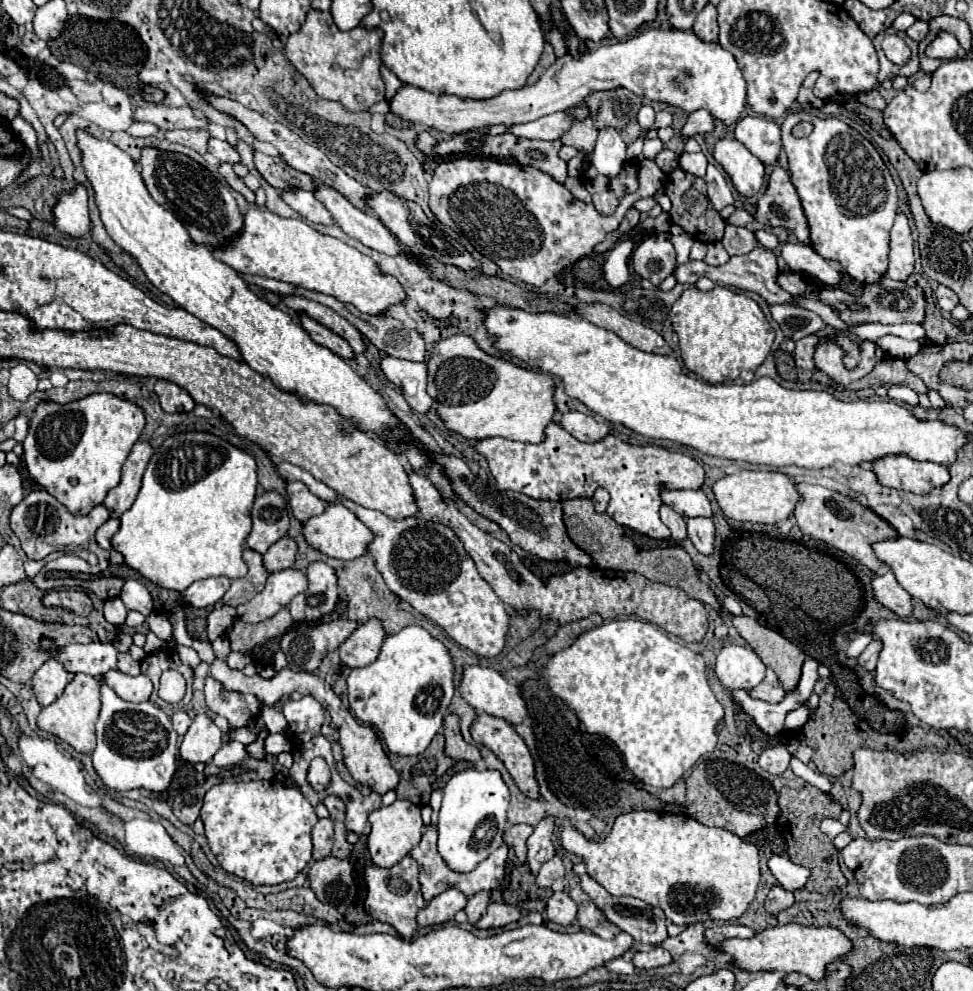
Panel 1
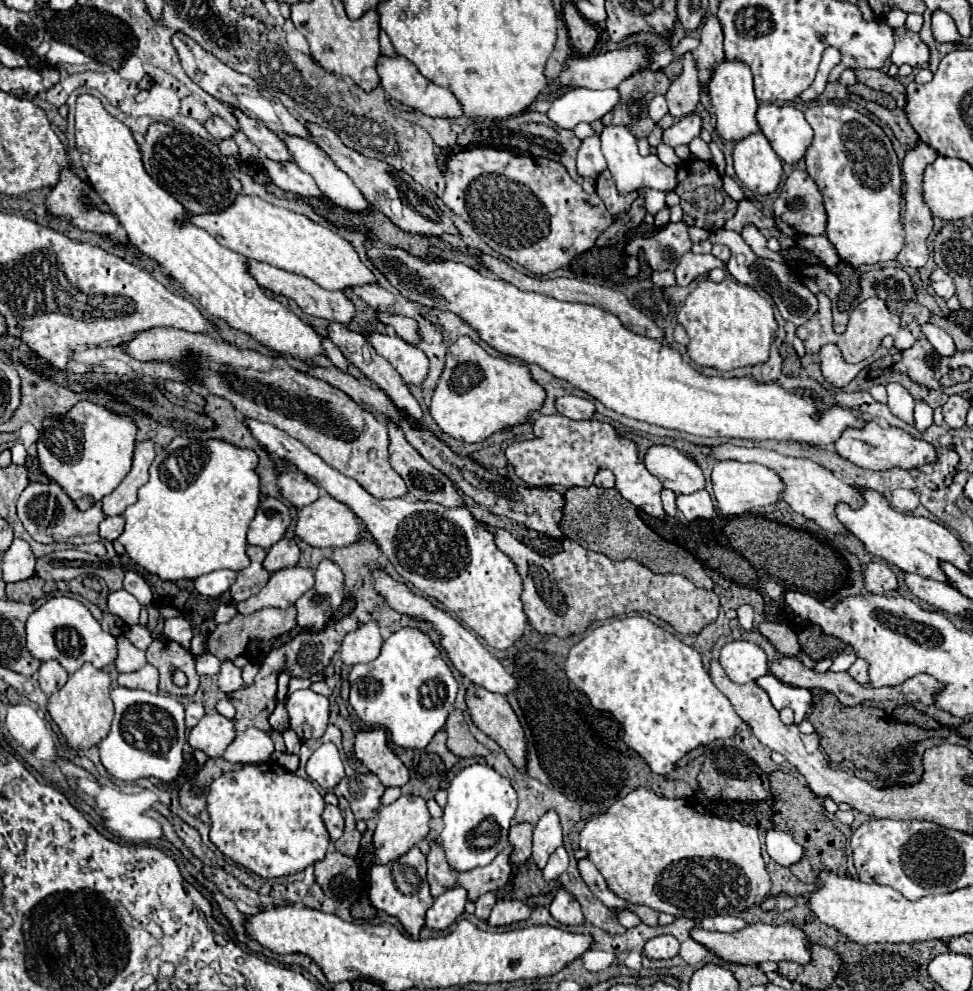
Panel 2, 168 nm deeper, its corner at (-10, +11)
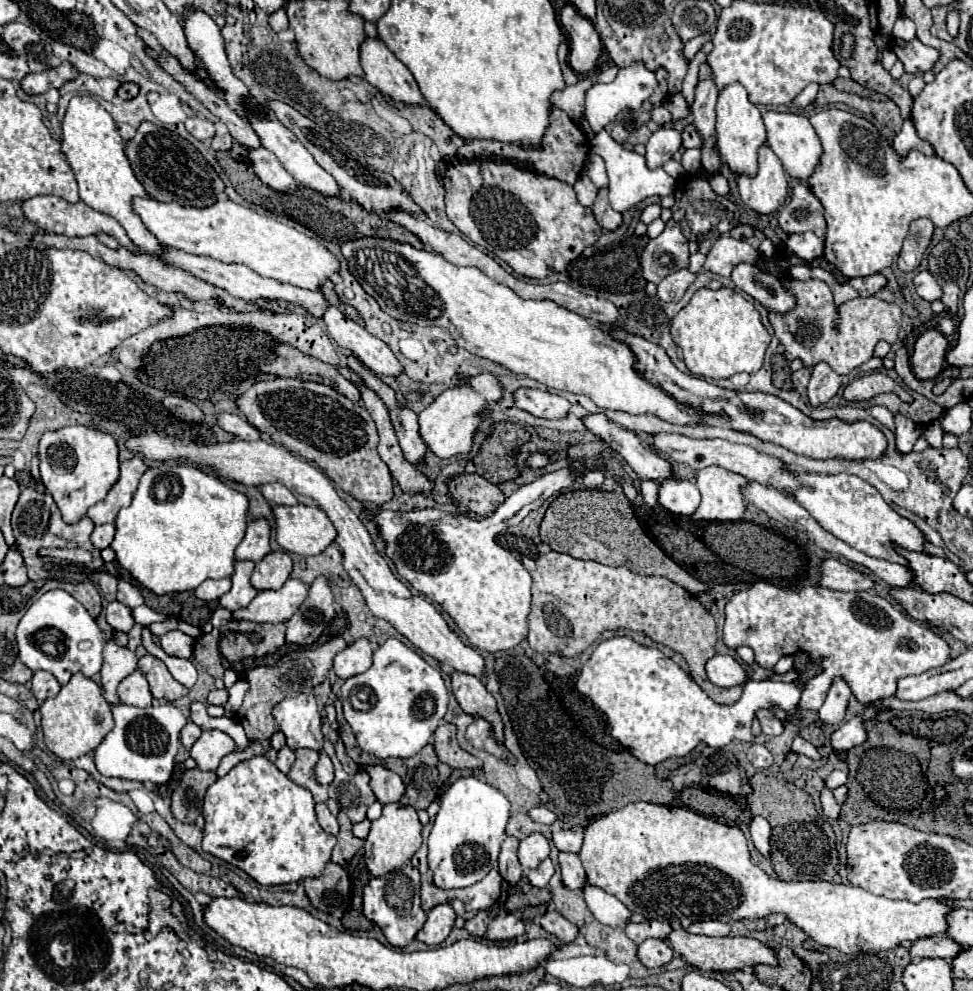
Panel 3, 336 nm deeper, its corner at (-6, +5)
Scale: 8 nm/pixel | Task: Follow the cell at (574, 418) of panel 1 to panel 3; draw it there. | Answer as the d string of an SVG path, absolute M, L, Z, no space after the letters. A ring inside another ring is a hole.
M520 388L516 392L516 406L538 418L556 418L556 420L566 418L572 408L572 404L558 394L528 388Z

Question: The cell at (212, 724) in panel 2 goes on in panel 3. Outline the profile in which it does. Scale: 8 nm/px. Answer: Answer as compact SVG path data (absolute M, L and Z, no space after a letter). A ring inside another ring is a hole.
M204 730L202 736L190 748L190 756L196 760L200 770L216 770L222 756L236 748L234 740L220 730Z

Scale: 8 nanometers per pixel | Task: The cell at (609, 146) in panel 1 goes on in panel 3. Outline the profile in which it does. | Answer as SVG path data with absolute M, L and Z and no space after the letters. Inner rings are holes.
M600 130L596 134L596 138L590 142L592 152L596 152L598 156L602 156L602 160L606 162L606 170L608 170L608 190L610 190L610 204L614 210L618 212L626 212L628 208L632 208L634 204L638 204L640 200L648 198L648 196L668 196L674 194L676 190L676 180L670 178L662 168L648 168L644 156L636 154L634 150L624 148L624 144L616 142L606 130Z

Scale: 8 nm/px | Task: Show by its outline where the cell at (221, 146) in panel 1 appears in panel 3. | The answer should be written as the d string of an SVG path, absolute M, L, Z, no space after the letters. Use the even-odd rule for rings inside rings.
M200 116L188 118L188 120L186 120L186 130L188 130L194 138L198 138L198 140L210 140L210 138L214 138L214 134L216 134L214 124L212 124L210 120L206 120L206 118L200 118Z

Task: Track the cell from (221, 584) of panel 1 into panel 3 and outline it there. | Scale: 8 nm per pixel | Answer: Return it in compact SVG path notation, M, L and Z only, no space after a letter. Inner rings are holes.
M222 578L222 580L204 580L196 588L196 598L204 600L204 602L210 602L210 600L218 600L228 590L230 590L230 580L228 578Z

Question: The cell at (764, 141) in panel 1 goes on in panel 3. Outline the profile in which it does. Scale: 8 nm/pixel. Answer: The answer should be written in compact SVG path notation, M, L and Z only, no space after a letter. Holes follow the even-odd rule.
M766 112L762 116L766 132L768 132L768 146L772 148L772 152L780 158L784 170L792 176L792 178L800 178L800 180L808 180L810 174L814 172L818 158L822 154L822 146L820 140L812 128L812 124L808 122L806 116L800 114L780 114L780 112Z

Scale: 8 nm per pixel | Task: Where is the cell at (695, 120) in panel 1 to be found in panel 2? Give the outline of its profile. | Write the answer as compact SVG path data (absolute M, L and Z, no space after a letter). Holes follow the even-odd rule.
M688 114L662 132L662 142L672 148L680 144L688 144L692 138L700 134L700 128L702 128L702 120L696 114Z

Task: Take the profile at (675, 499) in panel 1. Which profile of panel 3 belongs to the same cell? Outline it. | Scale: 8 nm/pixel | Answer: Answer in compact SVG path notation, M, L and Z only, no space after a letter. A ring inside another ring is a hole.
M592 414L584 418L584 424L588 430L606 440L630 464L640 480L654 480L662 484L666 478L674 478L672 464L668 460L650 448L644 448L634 432L610 422L604 414Z

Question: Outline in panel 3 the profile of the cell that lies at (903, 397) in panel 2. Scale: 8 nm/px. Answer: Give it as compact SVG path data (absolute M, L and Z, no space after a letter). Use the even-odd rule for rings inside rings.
M894 414L894 424L896 424L896 444L900 452L910 452L916 438L920 436L920 426L916 422L912 422L910 418L902 416L902 414Z

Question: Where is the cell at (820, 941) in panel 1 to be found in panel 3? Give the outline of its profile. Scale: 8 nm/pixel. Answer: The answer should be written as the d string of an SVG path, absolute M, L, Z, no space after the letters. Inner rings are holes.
M674 930L668 936L668 944L682 954L682 958L704 970L704 972L730 972L730 970L742 970L744 966L756 966L756 964L768 964L768 966L778 966L778 956L776 950L762 944L756 938L746 938L746 936L724 936L724 938L710 938L710 936L696 936L686 930Z

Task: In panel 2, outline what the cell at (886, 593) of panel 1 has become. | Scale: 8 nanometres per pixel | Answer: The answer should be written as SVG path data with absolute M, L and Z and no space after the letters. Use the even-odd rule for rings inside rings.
M886 562L862 564L864 588L874 594L896 594L896 574Z

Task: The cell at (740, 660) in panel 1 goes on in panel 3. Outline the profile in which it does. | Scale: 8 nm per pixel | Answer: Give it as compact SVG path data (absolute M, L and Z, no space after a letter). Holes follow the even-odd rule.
M716 654L714 658L708 660L706 664L708 678L720 686L720 688L732 688L732 686L742 686L748 680L748 674L744 666L730 654Z

